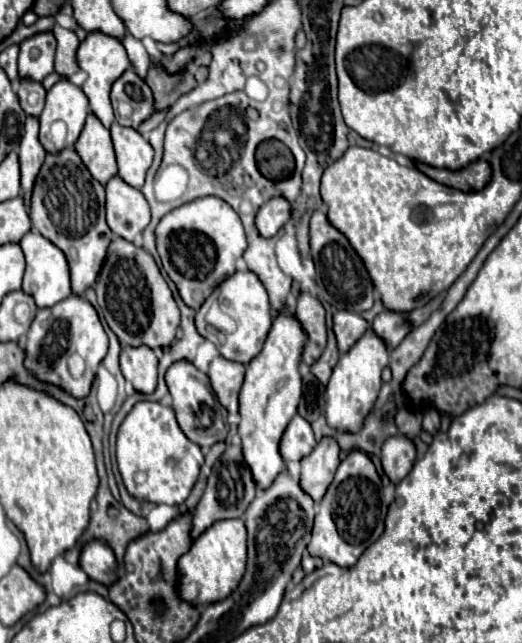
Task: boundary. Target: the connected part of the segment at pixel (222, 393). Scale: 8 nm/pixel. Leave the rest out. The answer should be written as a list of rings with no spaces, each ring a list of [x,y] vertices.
[[[216,357],[208,369],[210,385],[228,413],[238,413],[238,393],[244,381],[244,365]]]

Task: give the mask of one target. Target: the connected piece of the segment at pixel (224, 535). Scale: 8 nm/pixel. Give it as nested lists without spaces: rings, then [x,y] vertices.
[[[240,519],[216,521],[196,541],[192,541],[188,553],[184,553],[176,565],[178,571],[178,595],[192,607],[202,607],[226,599],[246,569],[246,527]]]

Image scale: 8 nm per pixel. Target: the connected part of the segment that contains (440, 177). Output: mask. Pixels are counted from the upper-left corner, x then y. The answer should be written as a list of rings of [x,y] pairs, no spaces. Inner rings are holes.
[[[480,159],[470,163],[466,169],[460,171],[448,171],[448,169],[434,169],[434,167],[426,167],[418,163],[418,169],[424,171],[430,179],[448,185],[452,189],[460,189],[460,191],[480,191],[488,185],[490,177],[492,177],[492,169],[490,163]]]

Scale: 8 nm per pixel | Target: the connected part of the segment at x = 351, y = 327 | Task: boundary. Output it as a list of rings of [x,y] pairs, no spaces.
[[[336,311],[332,317],[332,329],[336,335],[336,345],[340,353],[346,353],[368,329],[370,325],[352,311]]]

